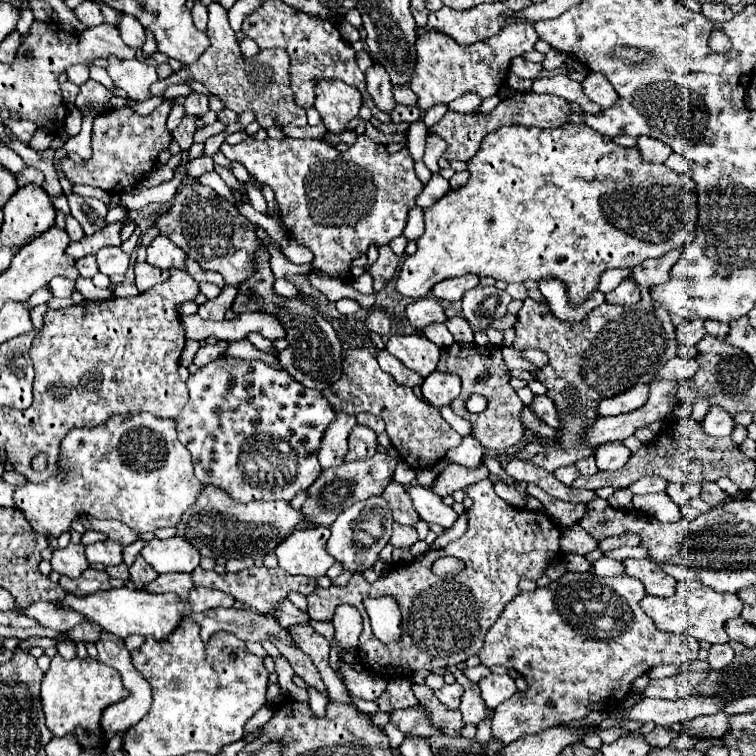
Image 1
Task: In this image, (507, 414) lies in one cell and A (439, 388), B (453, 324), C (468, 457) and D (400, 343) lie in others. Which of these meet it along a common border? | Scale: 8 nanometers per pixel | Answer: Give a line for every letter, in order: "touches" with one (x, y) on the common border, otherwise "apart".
A: touches (460, 383)
B: touches (464, 341)
C: touches (478, 442)
D: touches (438, 359)

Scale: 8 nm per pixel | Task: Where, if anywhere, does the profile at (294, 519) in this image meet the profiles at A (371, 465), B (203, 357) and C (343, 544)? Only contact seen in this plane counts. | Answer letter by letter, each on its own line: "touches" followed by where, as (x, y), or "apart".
A: touches (303, 514)
B: apart
C: apart

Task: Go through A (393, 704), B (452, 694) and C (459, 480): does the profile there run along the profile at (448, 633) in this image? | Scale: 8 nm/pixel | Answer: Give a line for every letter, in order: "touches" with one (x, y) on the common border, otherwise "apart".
A: touches (398, 674)
B: apart
C: touches (476, 481)

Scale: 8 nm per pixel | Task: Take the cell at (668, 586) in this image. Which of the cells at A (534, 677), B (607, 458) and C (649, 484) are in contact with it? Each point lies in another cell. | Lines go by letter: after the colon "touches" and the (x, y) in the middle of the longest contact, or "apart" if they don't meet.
A: touches (639, 581)
B: apart
C: apart

